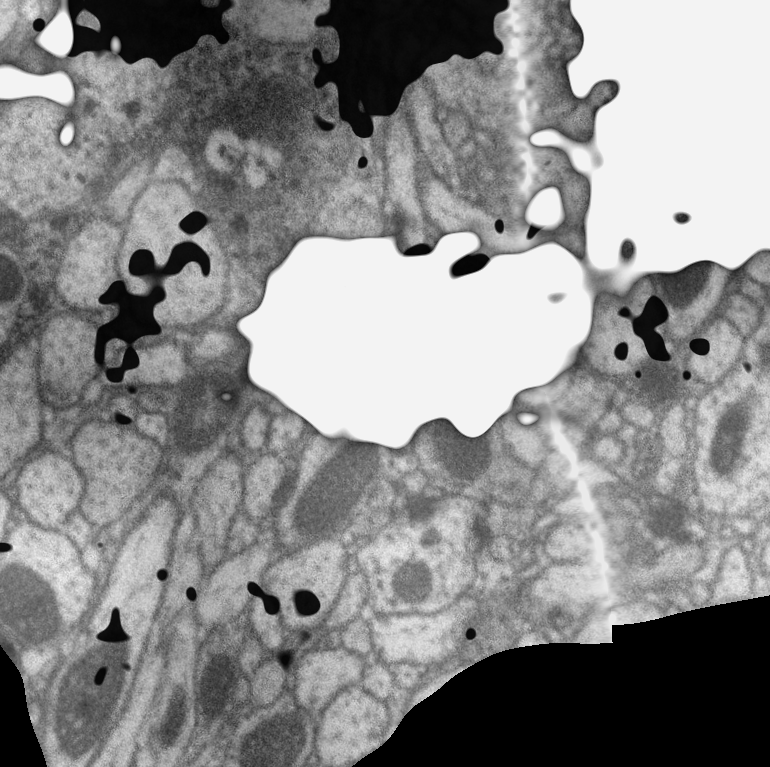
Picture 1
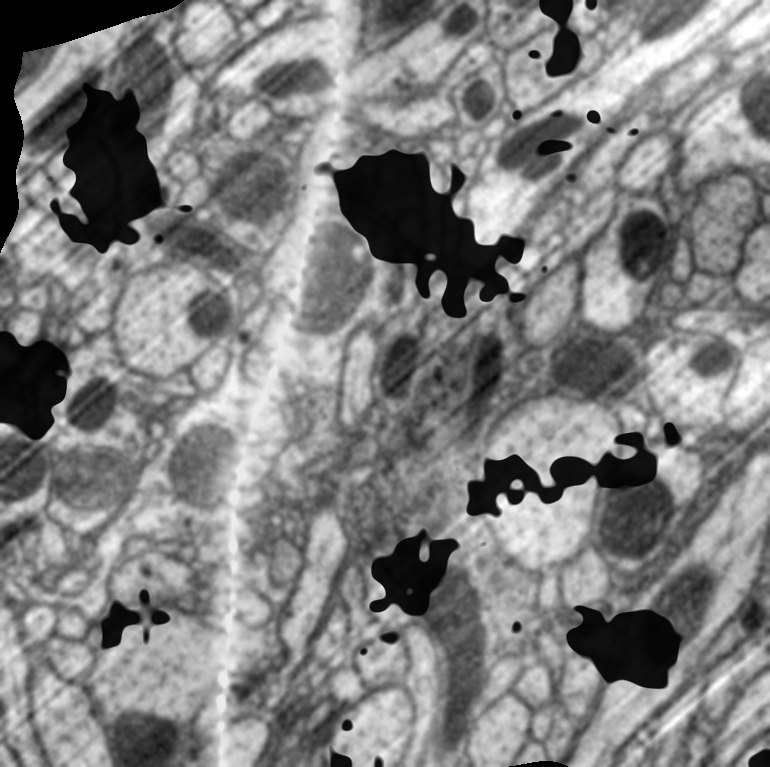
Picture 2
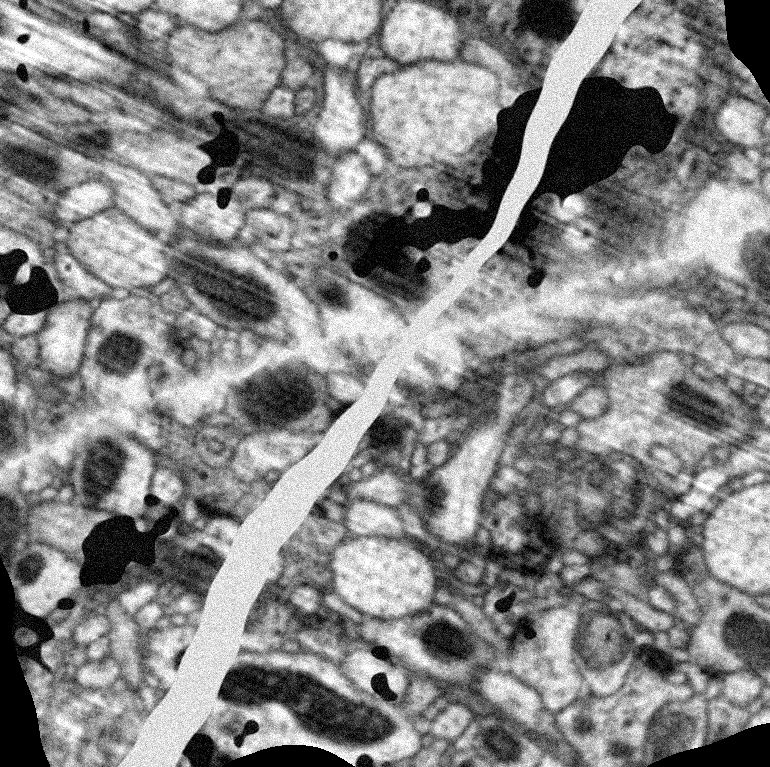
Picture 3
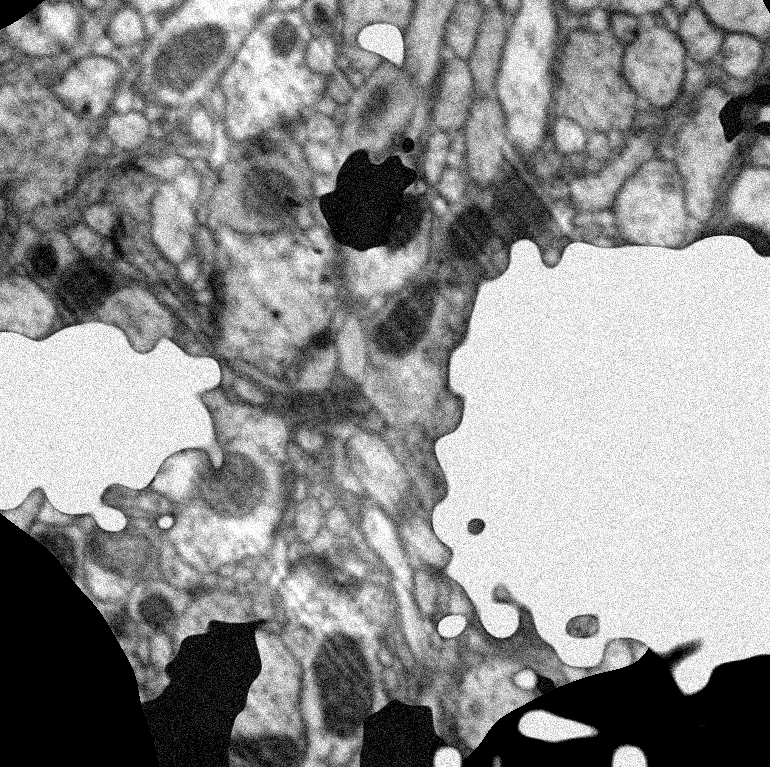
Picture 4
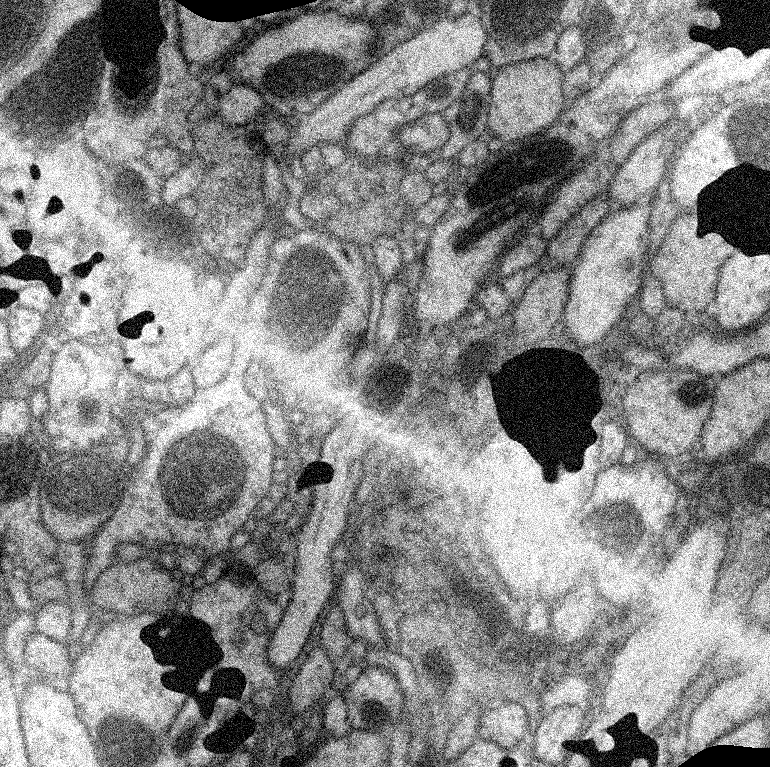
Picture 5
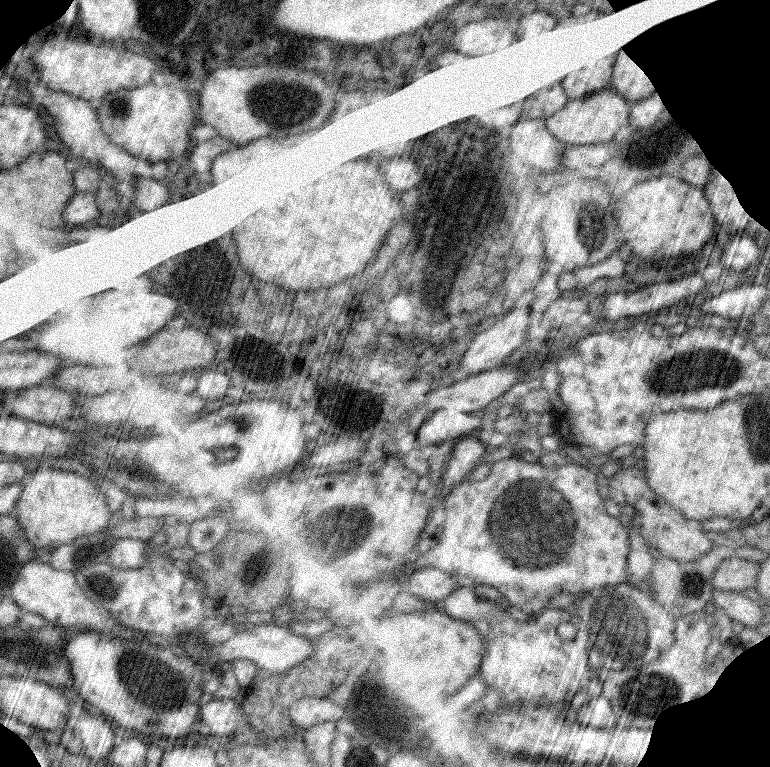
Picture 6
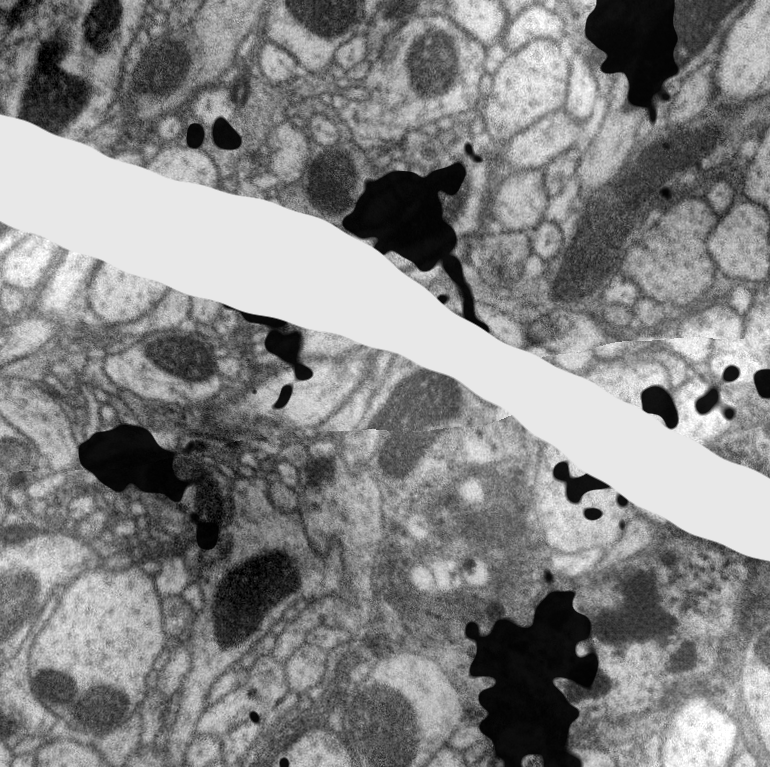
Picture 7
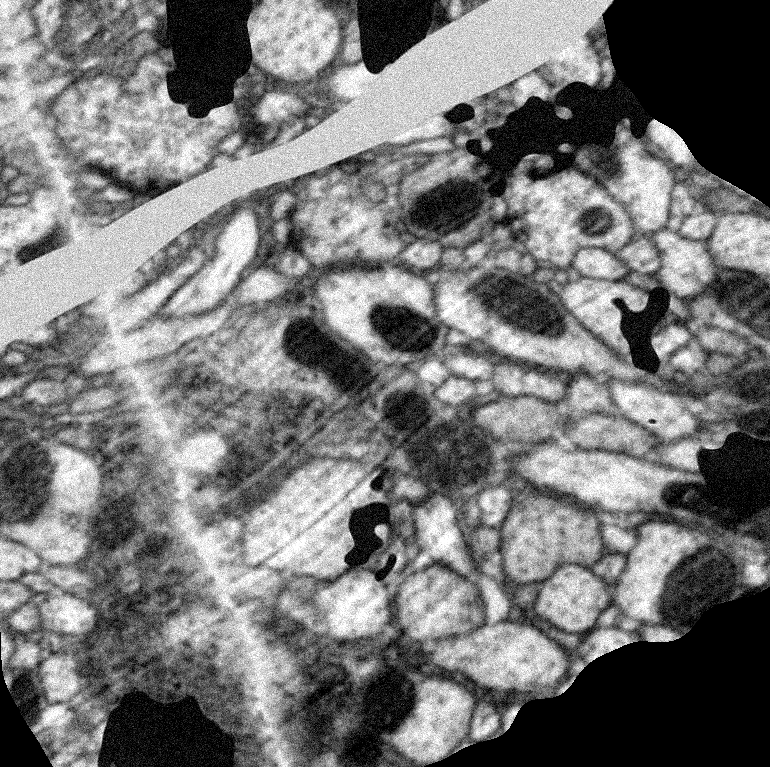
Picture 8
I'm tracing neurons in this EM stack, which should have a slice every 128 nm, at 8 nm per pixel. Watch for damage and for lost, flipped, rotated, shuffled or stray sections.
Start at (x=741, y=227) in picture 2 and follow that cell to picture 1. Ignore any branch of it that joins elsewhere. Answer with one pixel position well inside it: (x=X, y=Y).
(x=117, y=463)

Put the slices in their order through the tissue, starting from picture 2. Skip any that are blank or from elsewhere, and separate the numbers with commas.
2, 5, 6, 4, 8, 1, 3, 7

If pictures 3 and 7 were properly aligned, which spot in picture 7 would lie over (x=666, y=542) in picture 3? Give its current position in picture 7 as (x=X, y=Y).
(x=134, y=533)

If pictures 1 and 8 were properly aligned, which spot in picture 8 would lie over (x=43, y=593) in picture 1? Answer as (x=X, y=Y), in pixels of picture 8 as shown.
(x=679, y=577)

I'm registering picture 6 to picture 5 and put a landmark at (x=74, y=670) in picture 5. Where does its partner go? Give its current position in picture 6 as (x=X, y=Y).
(x=741, y=510)

